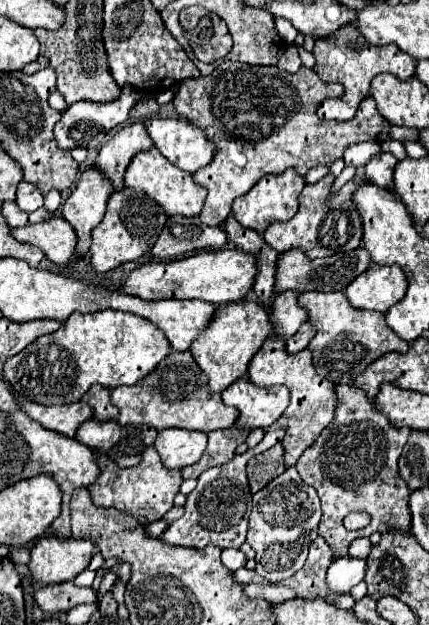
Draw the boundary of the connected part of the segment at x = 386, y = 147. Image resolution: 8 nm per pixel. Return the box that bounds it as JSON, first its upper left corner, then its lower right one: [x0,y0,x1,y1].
[380,138,407,161]

